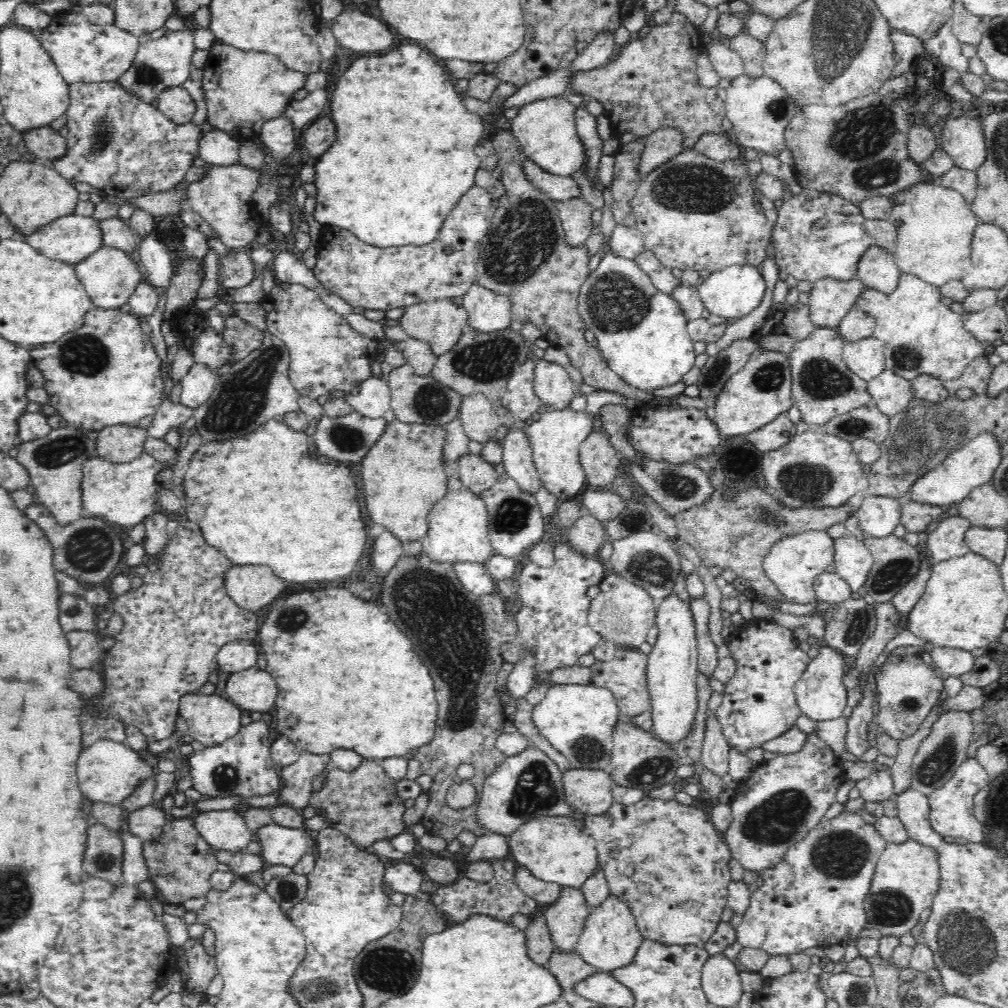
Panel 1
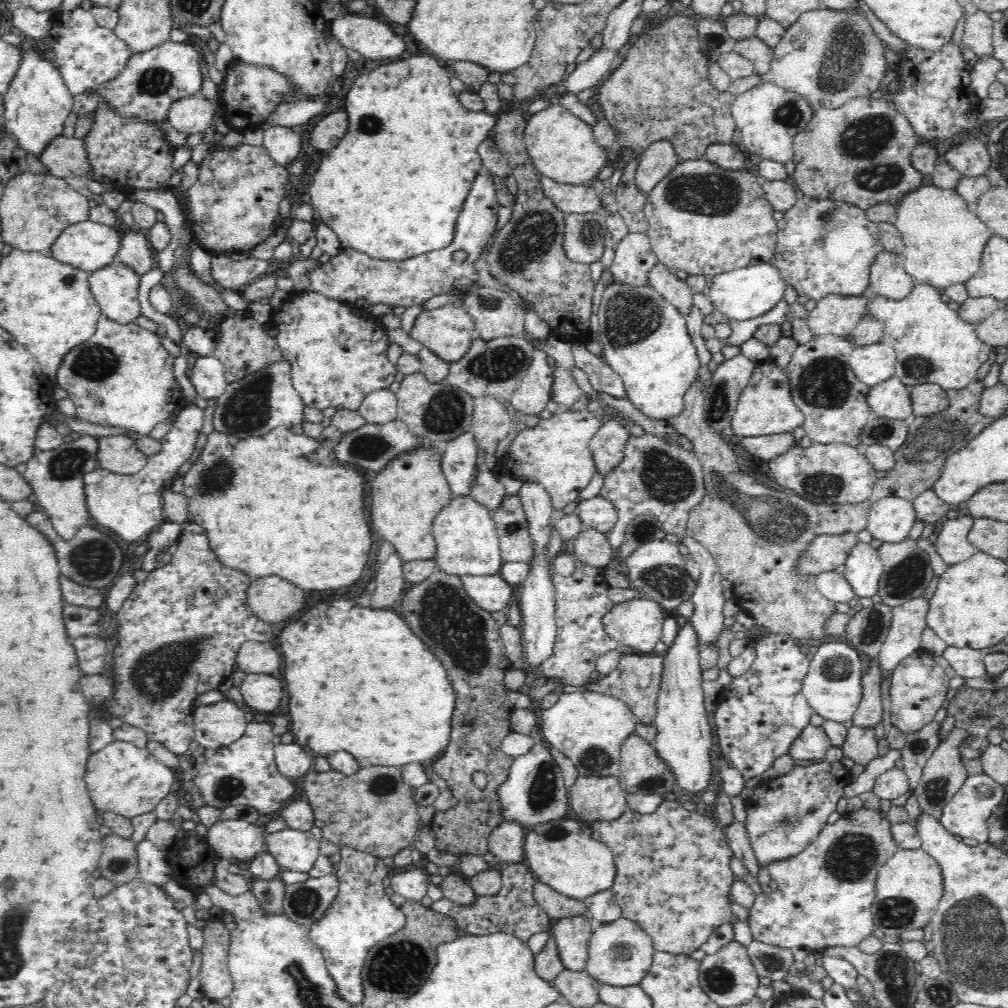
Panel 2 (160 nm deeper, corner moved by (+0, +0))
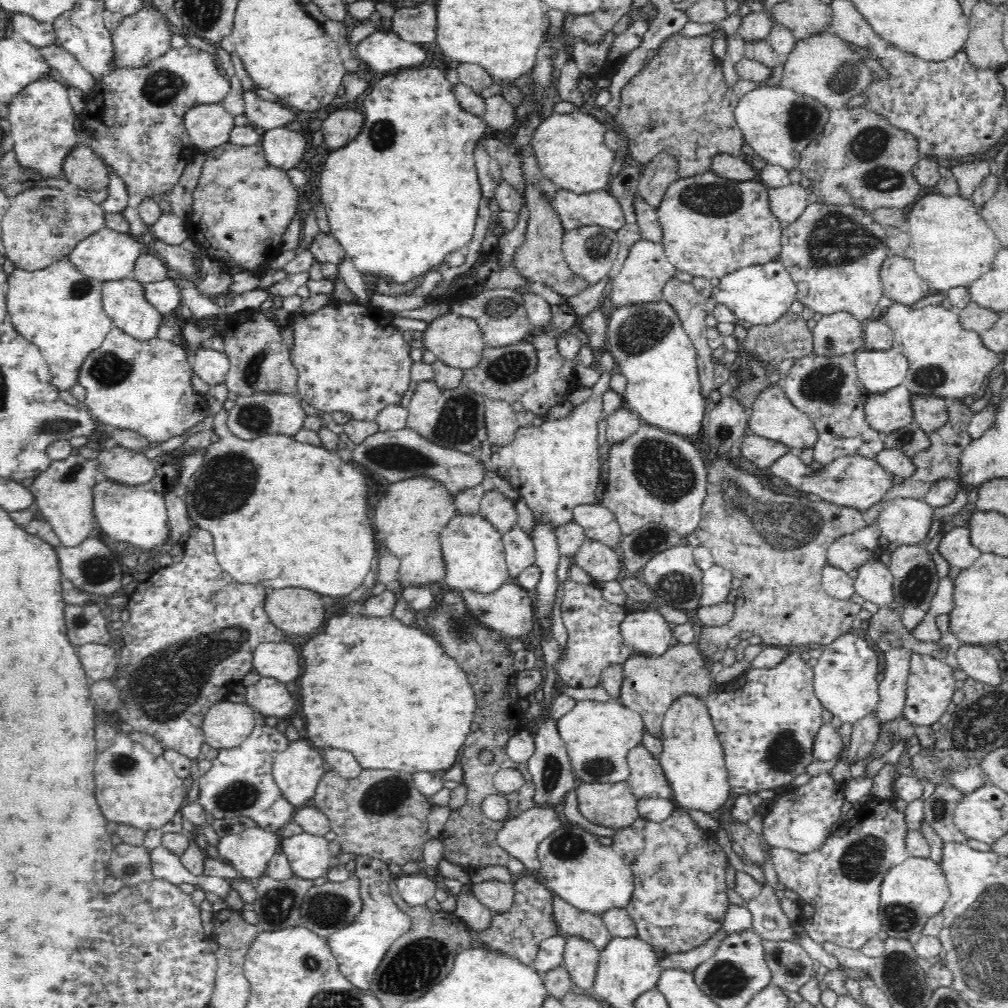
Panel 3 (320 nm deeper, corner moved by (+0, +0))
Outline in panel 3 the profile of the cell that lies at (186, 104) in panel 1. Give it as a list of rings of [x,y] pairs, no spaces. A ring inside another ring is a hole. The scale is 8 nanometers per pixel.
[[[222,101],[191,106],[189,110],[184,112],[182,123],[184,123],[184,129],[189,136],[189,141],[194,145],[197,152],[202,152],[203,154],[219,144],[226,143],[230,130],[235,127],[234,116],[226,112]]]

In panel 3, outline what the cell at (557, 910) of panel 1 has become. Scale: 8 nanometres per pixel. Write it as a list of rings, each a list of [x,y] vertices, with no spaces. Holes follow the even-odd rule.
[[[580,935],[565,937],[562,964],[569,972],[572,983],[591,992],[598,959],[598,947],[592,941]]]

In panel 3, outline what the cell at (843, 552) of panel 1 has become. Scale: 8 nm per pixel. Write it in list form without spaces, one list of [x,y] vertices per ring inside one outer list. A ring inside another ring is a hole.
[[[880,558],[866,560],[856,568],[855,593],[879,607],[894,605],[892,574]]]

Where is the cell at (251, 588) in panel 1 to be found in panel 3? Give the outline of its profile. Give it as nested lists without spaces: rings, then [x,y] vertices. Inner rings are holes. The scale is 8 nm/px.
[[[295,586],[266,589],[264,612],[281,631],[306,635],[316,632],[326,617],[320,598],[316,592]]]

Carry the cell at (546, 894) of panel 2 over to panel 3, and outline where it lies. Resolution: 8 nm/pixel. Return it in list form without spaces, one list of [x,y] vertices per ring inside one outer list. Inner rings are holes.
[[[556,894],[551,896],[552,916],[559,928],[558,934],[580,935],[592,941],[598,950],[612,937],[598,914],[580,910]]]

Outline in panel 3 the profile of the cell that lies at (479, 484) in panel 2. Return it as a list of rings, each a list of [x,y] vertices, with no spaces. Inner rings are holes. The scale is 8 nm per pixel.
[[[496,487],[482,493],[478,512],[482,513],[500,533],[510,530],[514,523],[518,522],[514,502],[506,498]]]

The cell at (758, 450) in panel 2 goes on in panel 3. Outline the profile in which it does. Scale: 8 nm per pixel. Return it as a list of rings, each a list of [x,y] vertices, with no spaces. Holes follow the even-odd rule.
[[[749,433],[740,441],[739,448],[742,456],[760,469],[770,468],[778,458],[793,452],[788,444]]]

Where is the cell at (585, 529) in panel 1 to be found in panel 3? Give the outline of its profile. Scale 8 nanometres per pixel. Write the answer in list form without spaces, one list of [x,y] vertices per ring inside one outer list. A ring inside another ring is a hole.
[[[586,539],[578,548],[574,562],[593,580],[602,583],[616,581],[621,572],[621,560],[618,554],[606,544],[594,539]]]

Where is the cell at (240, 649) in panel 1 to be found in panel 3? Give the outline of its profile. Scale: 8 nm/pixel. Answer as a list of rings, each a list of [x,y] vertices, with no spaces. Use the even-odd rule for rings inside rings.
[[[260,643],[252,651],[252,667],[262,677],[296,682],[301,673],[301,657],[292,643]]]

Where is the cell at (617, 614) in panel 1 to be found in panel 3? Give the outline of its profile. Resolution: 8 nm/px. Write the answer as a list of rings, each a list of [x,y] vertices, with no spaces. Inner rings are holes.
[[[657,610],[629,612],[619,624],[619,633],[635,653],[647,656],[664,654],[675,643],[670,624]]]

